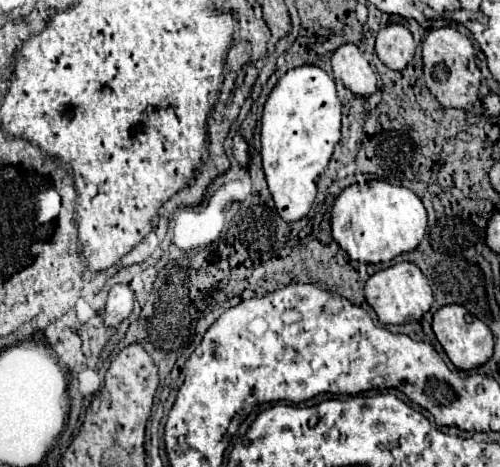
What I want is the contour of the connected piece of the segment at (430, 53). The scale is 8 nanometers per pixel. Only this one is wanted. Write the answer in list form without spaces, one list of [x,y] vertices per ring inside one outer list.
[[[454,27],[430,31],[430,35],[422,43],[422,59],[426,85],[444,107],[470,109],[474,105],[480,93],[480,69],[476,65],[476,49],[466,35],[462,35]]]

